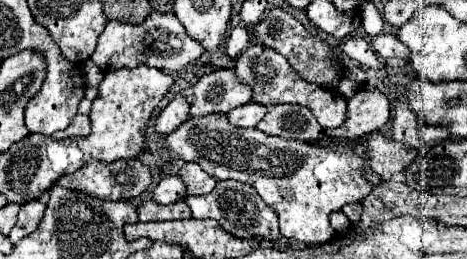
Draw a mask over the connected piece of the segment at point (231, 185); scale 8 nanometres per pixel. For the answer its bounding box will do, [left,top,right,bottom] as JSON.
[185,181,283,241]

